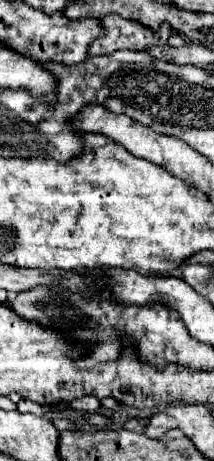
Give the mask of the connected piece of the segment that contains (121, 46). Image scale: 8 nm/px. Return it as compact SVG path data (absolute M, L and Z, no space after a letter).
M105 16L101 20L103 28L105 28L105 36L99 38L99 42L93 42L89 48L91 56L99 56L99 54L113 54L117 50L149 50L153 46L165 46L169 36L171 36L171 28L167 28L167 24L163 24L163 28L159 28L159 32L147 32L147 28L143 28L141 24L135 24L133 20L123 20L121 16Z

